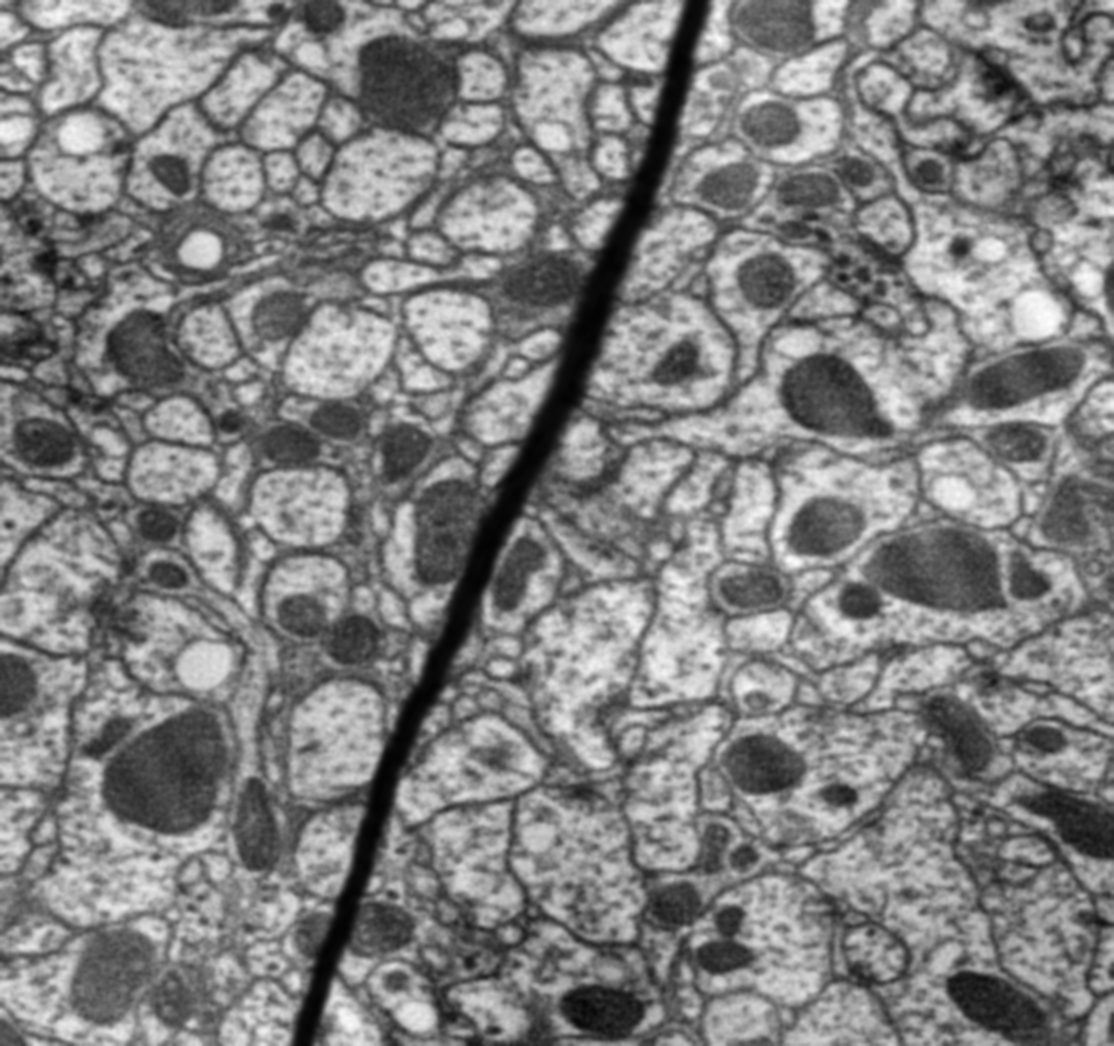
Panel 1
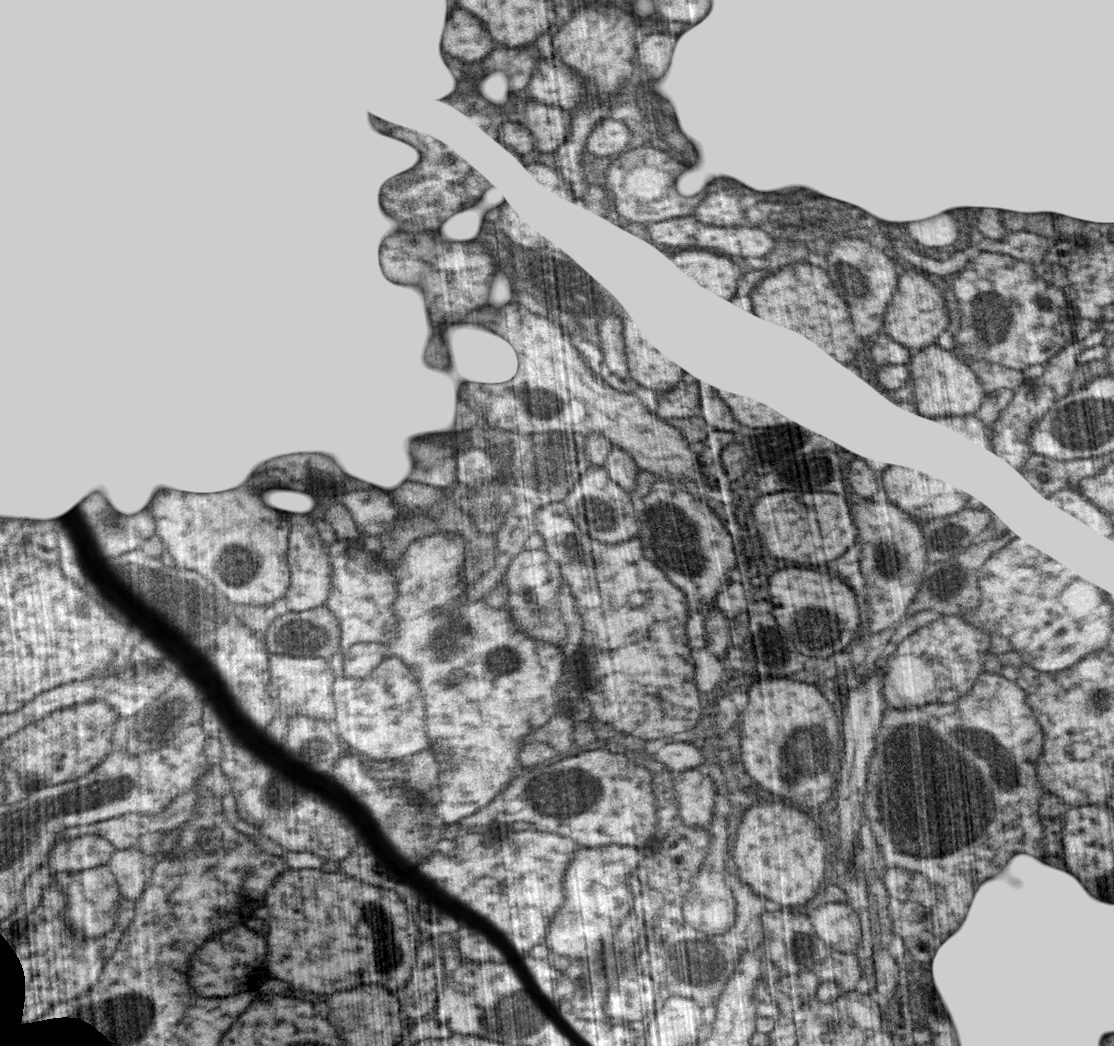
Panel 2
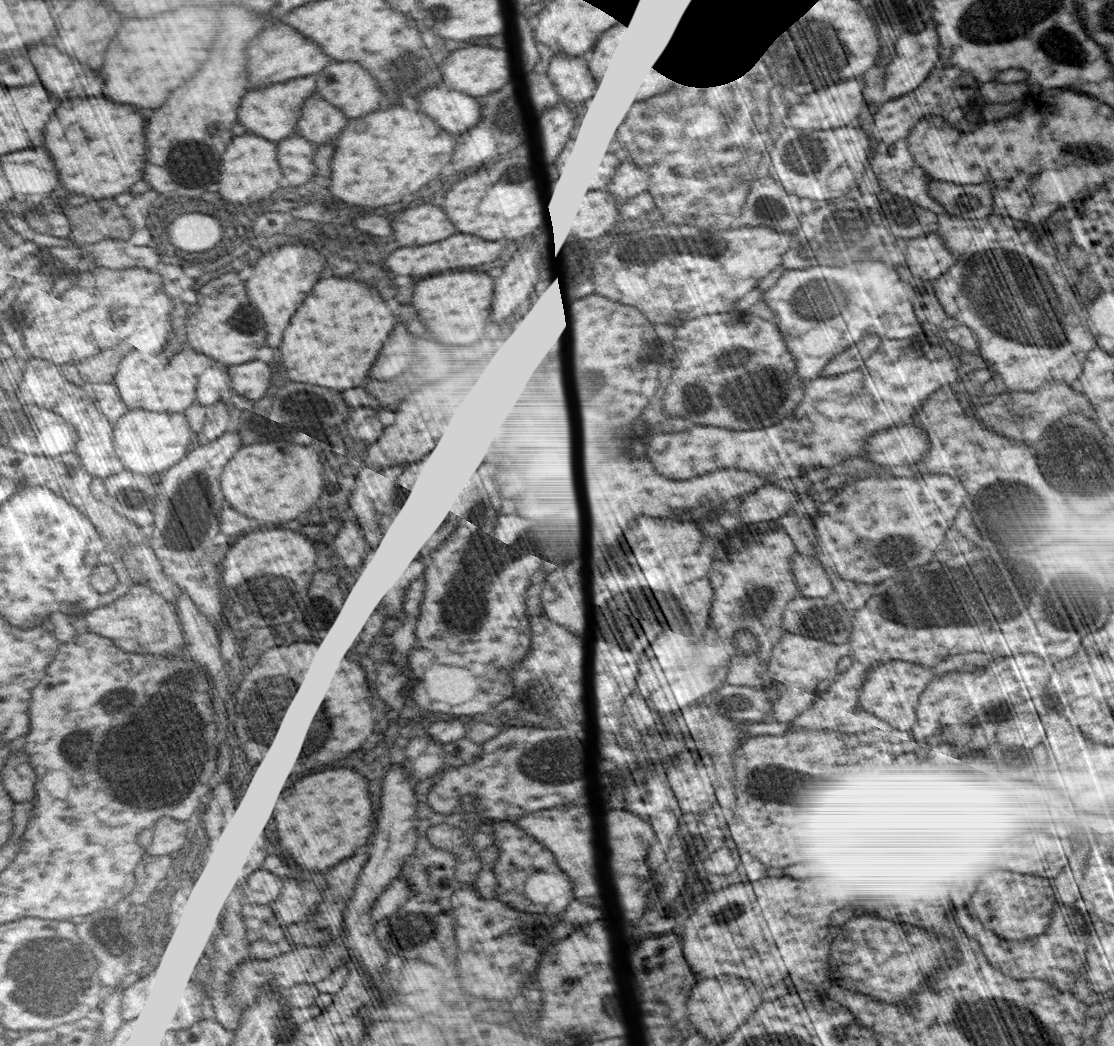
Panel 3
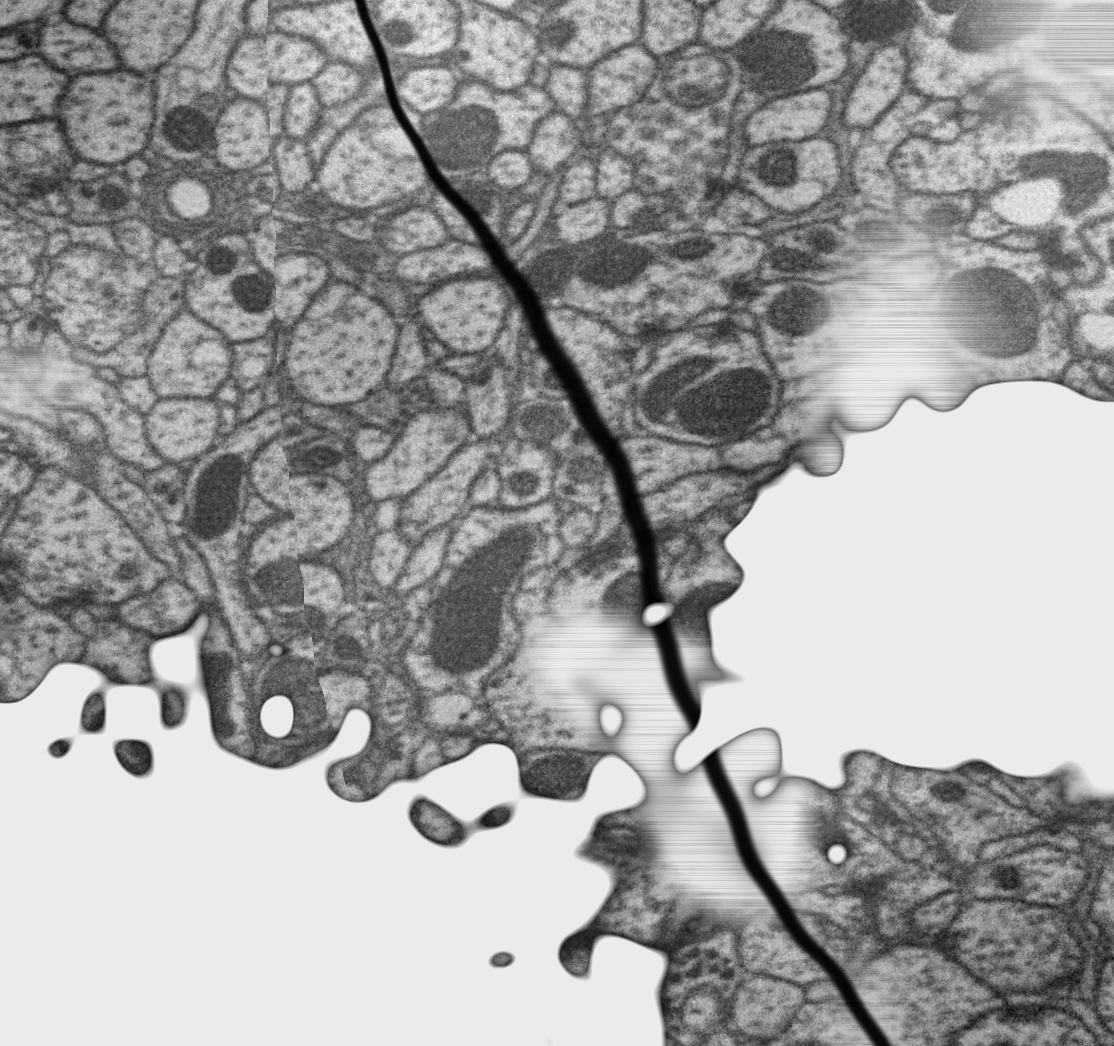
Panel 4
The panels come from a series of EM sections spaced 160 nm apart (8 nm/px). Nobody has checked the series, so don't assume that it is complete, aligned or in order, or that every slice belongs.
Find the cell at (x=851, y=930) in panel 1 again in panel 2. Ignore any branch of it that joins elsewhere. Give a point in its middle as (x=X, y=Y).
(x=225, y=965)

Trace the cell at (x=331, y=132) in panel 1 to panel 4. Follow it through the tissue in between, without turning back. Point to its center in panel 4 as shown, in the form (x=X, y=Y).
(x=336, y=83)

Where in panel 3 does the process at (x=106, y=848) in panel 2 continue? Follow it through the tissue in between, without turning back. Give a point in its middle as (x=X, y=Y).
(x=1032, y=852)

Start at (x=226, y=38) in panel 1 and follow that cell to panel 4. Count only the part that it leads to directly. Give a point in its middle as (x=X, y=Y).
(x=151, y=22)

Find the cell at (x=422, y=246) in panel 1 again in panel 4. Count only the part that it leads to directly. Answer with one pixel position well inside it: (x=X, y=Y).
(x=415, y=228)

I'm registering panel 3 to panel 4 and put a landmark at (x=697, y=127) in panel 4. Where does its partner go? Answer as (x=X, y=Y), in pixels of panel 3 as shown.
(x=719, y=121)

